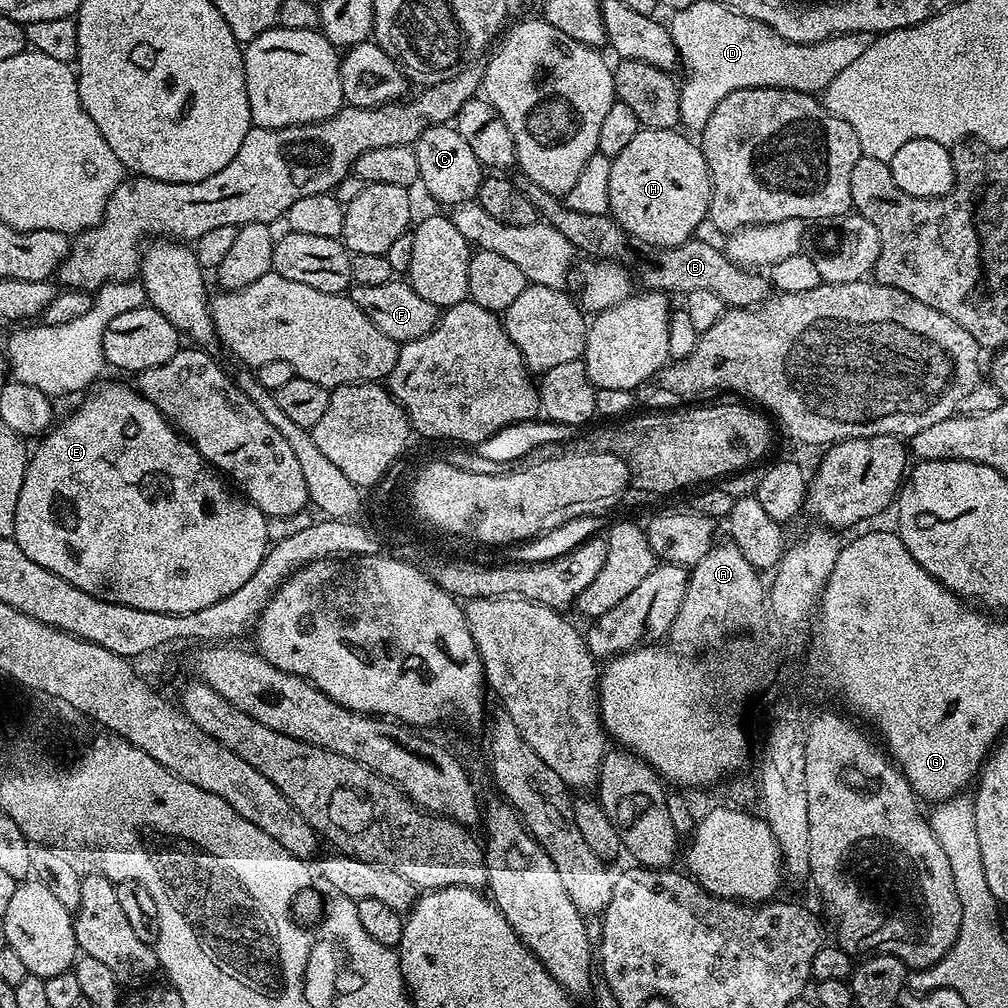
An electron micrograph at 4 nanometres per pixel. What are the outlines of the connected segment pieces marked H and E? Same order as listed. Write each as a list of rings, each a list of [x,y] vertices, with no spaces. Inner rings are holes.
[[[641,128],[638,134],[634,134],[634,139],[622,150],[622,154],[612,157],[612,165],[610,166],[610,206],[608,207],[608,212],[633,241],[641,240],[642,243],[649,244],[649,249],[652,250],[677,247],[682,243],[686,243],[687,240],[695,237],[696,228],[701,222],[708,219],[708,207],[712,201],[712,175],[706,166],[706,158],[702,154],[699,143],[695,139],[687,140],[683,134],[685,135],[683,131],[676,128]]]
[[[120,380],[102,383],[97,383],[94,388],[96,393],[86,397],[61,424],[59,421],[43,433],[38,440],[40,445],[33,452],[31,449],[22,478],[22,490],[18,494],[18,510],[14,514],[11,537],[22,550],[22,554],[26,554],[26,558],[38,562],[38,566],[46,566],[46,570],[66,578],[66,582],[78,586],[78,590],[86,590],[100,600],[108,600],[111,604],[125,604],[147,612],[169,612],[171,616],[206,610],[206,606],[214,606],[214,602],[246,586],[254,570],[262,566],[264,555],[270,547],[267,536],[269,517],[259,508],[255,508],[243,495],[233,491],[222,479],[221,473],[204,460],[200,451],[172,427],[172,423],[157,410],[156,404],[147,400],[131,383],[123,384]]]

